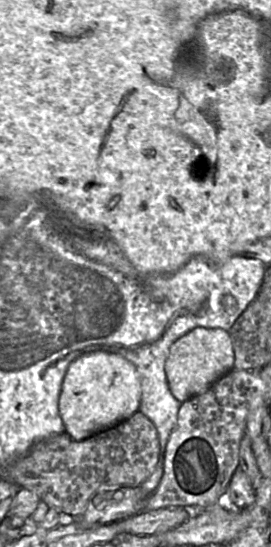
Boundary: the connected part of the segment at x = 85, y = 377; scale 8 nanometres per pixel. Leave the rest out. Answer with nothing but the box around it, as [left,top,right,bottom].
[59,352,141,441]

